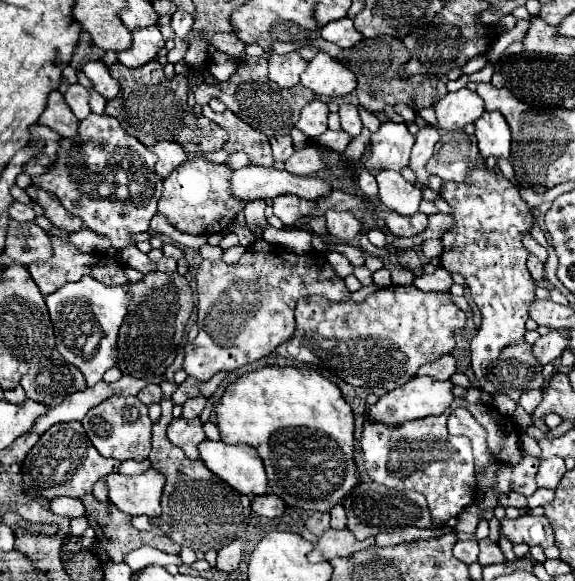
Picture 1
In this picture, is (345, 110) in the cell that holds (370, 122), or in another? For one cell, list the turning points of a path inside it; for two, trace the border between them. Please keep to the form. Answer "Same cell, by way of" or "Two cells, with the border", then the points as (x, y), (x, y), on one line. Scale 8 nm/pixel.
Two cells, with the border (358, 106), (358, 111), (364, 129)

